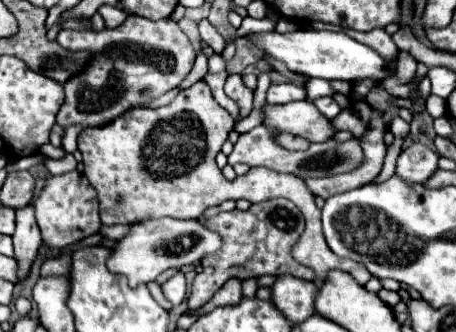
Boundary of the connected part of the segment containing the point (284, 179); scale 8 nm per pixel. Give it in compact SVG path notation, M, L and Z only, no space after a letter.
M200 80L188 90L180 90L166 106L130 108L130 112L124 112L104 128L82 130L78 136L78 150L82 152L84 176L98 190L102 224L130 224L130 220L136 222L150 216L190 220L200 218L206 208L218 206L224 200L244 198L254 204L282 196L292 200L306 216L306 230L292 248L294 260L312 268L320 280L324 280L330 270L344 270L364 286L372 278L370 272L366 272L362 264L342 260L330 252L320 226L320 210L298 176L265 167L253 167L234 182L222 176L216 166L216 154L222 150L234 124L236 120L214 100L208 84Z

